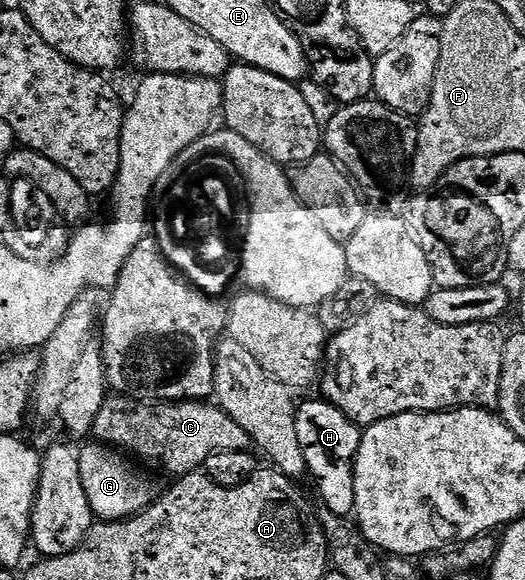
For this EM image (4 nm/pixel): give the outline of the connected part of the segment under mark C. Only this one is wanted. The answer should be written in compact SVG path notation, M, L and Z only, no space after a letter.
M129 396L114 397L108 397L103 410L99 412L94 437L102 443L129 450L145 460L159 464L171 476L182 476L200 469L205 460L216 452L248 451L252 445L250 435L218 405L204 401L150 402Z

